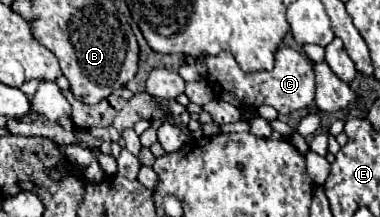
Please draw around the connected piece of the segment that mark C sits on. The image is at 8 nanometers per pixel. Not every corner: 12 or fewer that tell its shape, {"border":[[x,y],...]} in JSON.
{"border":[[280,46],[272,72],[230,54],[202,62],[216,98],[292,114],[314,104],[314,60]]}

